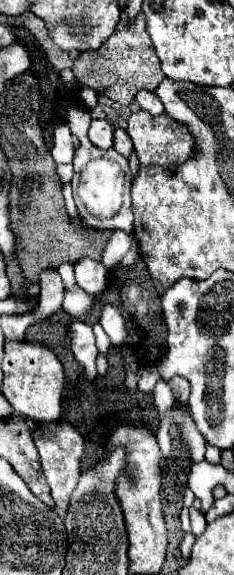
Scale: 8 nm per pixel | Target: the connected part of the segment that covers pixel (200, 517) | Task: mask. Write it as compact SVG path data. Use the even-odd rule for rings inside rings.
M191 507L189 513L191 513L191 531L193 531L195 537L199 537L199 535L203 533L205 525L207 525L207 521L205 521L205 513L201 513L201 511L195 509L195 507Z

